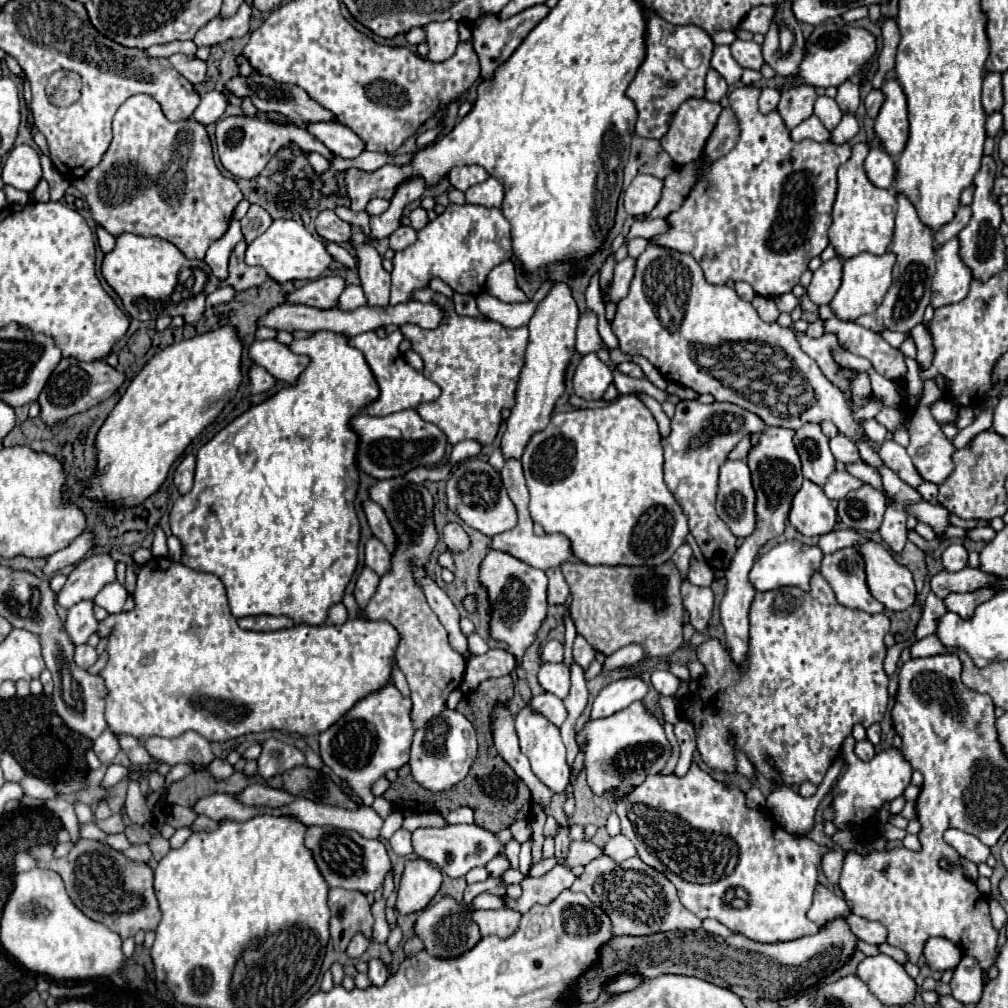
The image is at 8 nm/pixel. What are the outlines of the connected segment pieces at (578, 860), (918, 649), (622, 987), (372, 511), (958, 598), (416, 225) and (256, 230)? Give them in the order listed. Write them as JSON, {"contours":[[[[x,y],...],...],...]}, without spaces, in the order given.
{"contours":[[[[571,841],[567,865],[569,865],[569,867],[587,865],[587,863],[591,863],[595,857],[601,857],[601,855],[603,855],[603,849],[597,847],[595,843],[591,843],[591,841]]],[[[935,633],[927,635],[927,637],[923,637],[911,645],[911,657],[913,659],[941,655],[941,653],[957,653],[957,649],[943,649],[943,645],[939,645],[939,637],[935,637]]],[[[619,975],[615,977],[611,983],[607,983],[605,991],[607,993],[613,993],[613,995],[621,995],[621,993],[627,993],[627,991],[633,991],[637,985],[641,985],[641,977],[639,975]]],[[[363,501],[361,505],[363,505],[365,517],[367,517],[367,523],[369,523],[373,535],[379,541],[383,541],[383,545],[389,549],[389,553],[393,553],[395,551],[395,535],[393,535],[393,529],[391,529],[383,509],[373,501]]],[[[985,587],[985,589],[971,591],[971,593],[951,593],[943,599],[943,603],[947,605],[947,611],[959,613],[959,617],[971,617],[971,613],[975,611],[975,605],[989,601],[993,595],[995,595],[995,589]]],[[[417,207],[417,209],[413,209],[411,211],[411,215],[409,215],[409,219],[411,219],[411,227],[415,229],[415,231],[419,231],[419,229],[423,229],[425,225],[427,225],[427,211],[425,209],[421,209],[421,207]]],[[[251,205],[249,211],[247,211],[247,215],[241,219],[241,227],[243,227],[245,241],[251,243],[255,237],[263,235],[269,229],[271,223],[273,223],[273,219],[271,219],[271,215],[263,207]]]]}

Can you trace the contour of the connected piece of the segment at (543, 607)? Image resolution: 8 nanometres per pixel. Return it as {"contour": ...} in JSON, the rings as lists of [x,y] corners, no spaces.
{"contour":[[[489,551],[479,565],[479,583],[487,589],[491,603],[489,635],[495,641],[509,645],[515,657],[523,657],[527,647],[537,639],[537,631],[547,617],[547,575],[541,569],[533,569],[523,561],[501,553]]]}

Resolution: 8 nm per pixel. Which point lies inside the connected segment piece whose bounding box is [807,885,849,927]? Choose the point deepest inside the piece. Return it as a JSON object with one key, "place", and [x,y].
{"place":[826,906]}

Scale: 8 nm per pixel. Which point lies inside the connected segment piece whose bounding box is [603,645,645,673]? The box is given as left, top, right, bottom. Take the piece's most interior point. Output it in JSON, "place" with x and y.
{"place":[629,655]}

